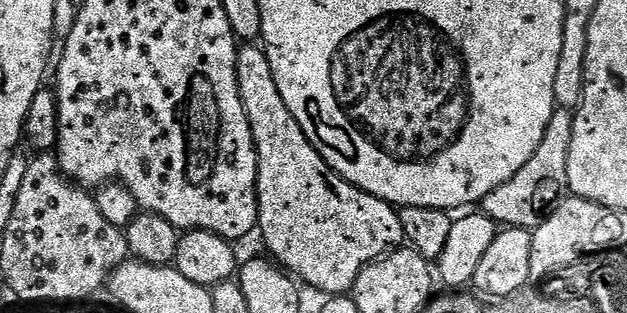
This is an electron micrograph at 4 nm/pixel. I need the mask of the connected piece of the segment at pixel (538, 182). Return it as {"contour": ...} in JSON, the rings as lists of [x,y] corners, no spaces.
{"contour":[[[557,107],[556,113],[550,118],[550,126],[546,126],[542,142],[538,142],[538,150],[534,150],[534,154],[530,157],[530,162],[526,162],[526,166],[522,166],[522,170],[518,170],[518,174],[514,174],[510,182],[490,190],[490,194],[486,194],[486,198],[480,201],[478,208],[483,215],[490,217],[497,226],[534,230],[542,226],[542,222],[546,222],[546,218],[550,218],[550,214],[554,214],[554,210],[558,210],[558,206],[562,206],[564,200],[569,199],[566,166],[570,162],[570,138],[574,138],[572,118],[573,113],[569,109]]]}

